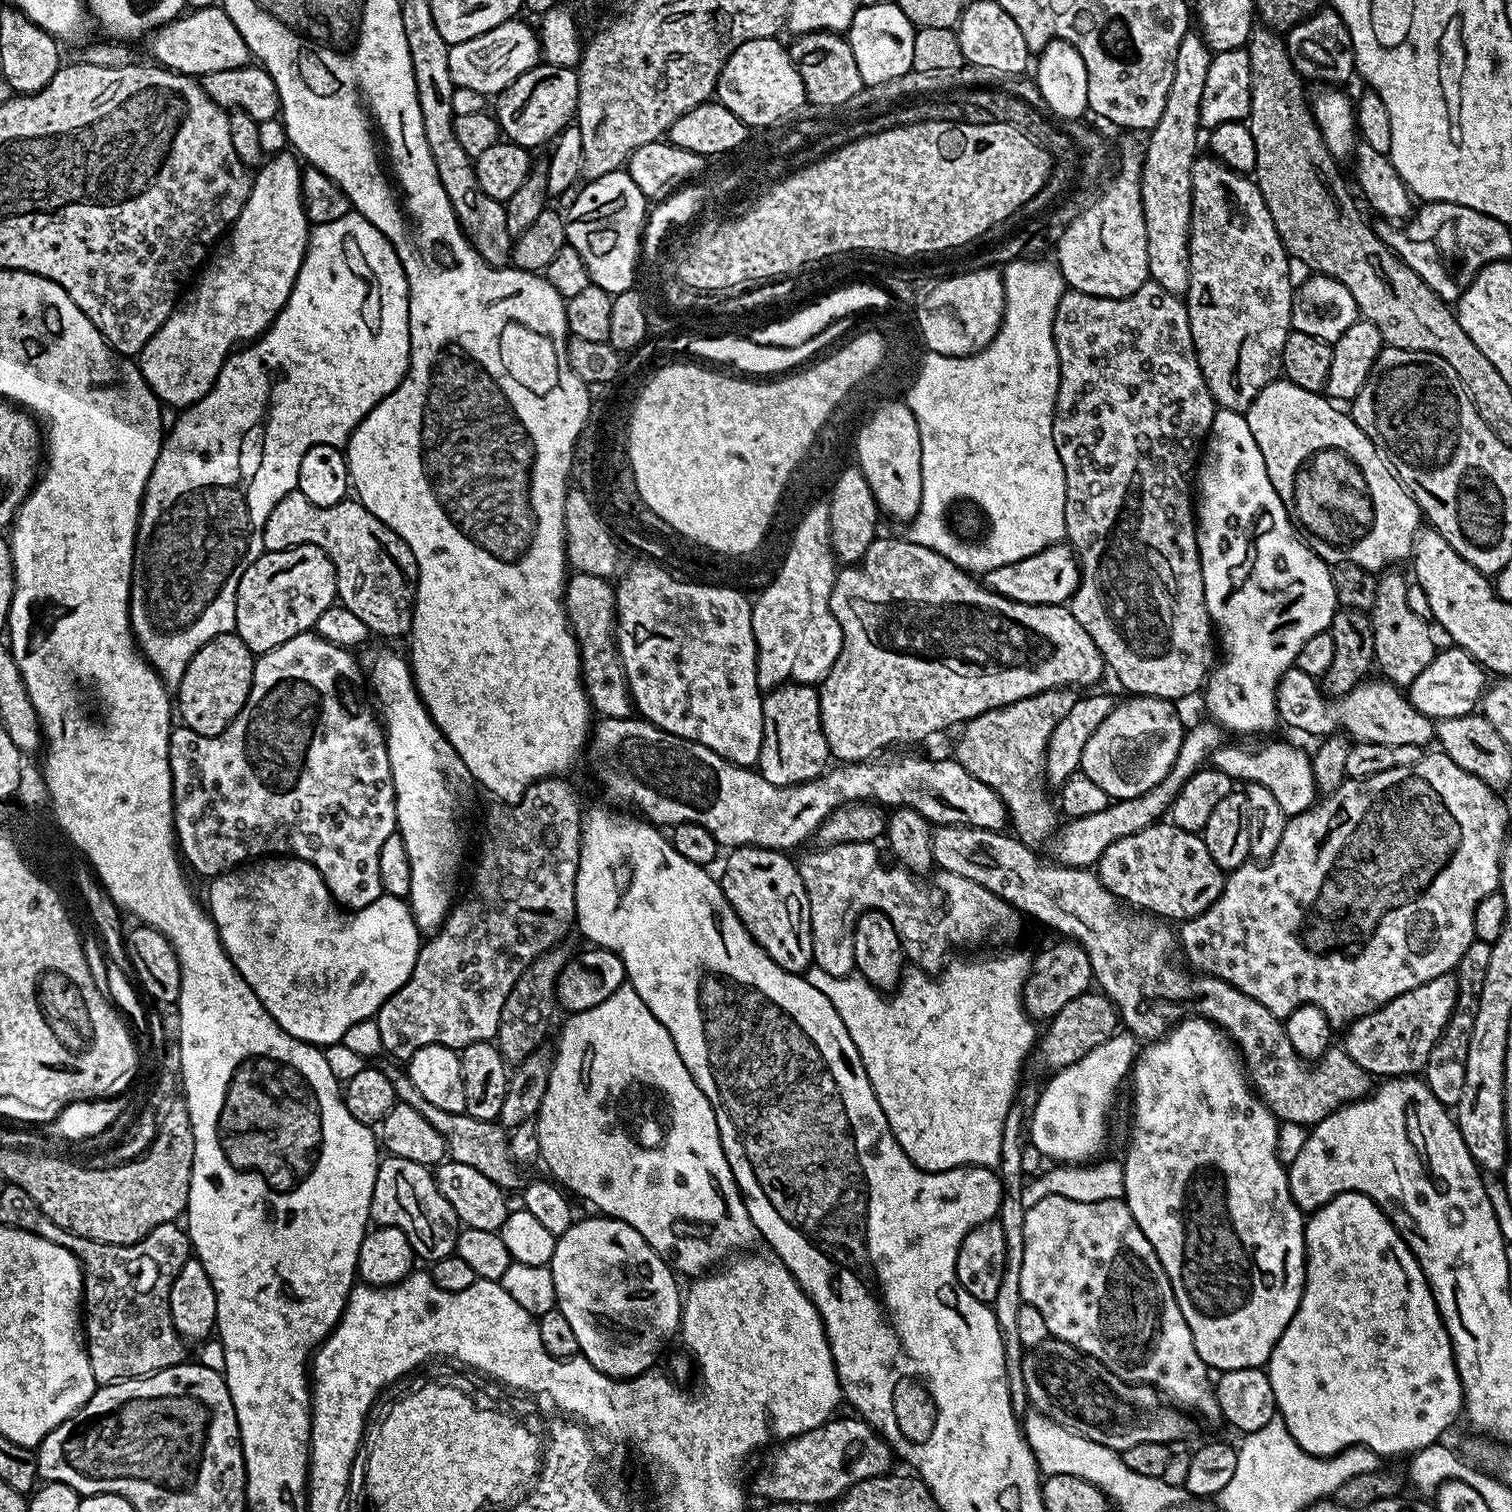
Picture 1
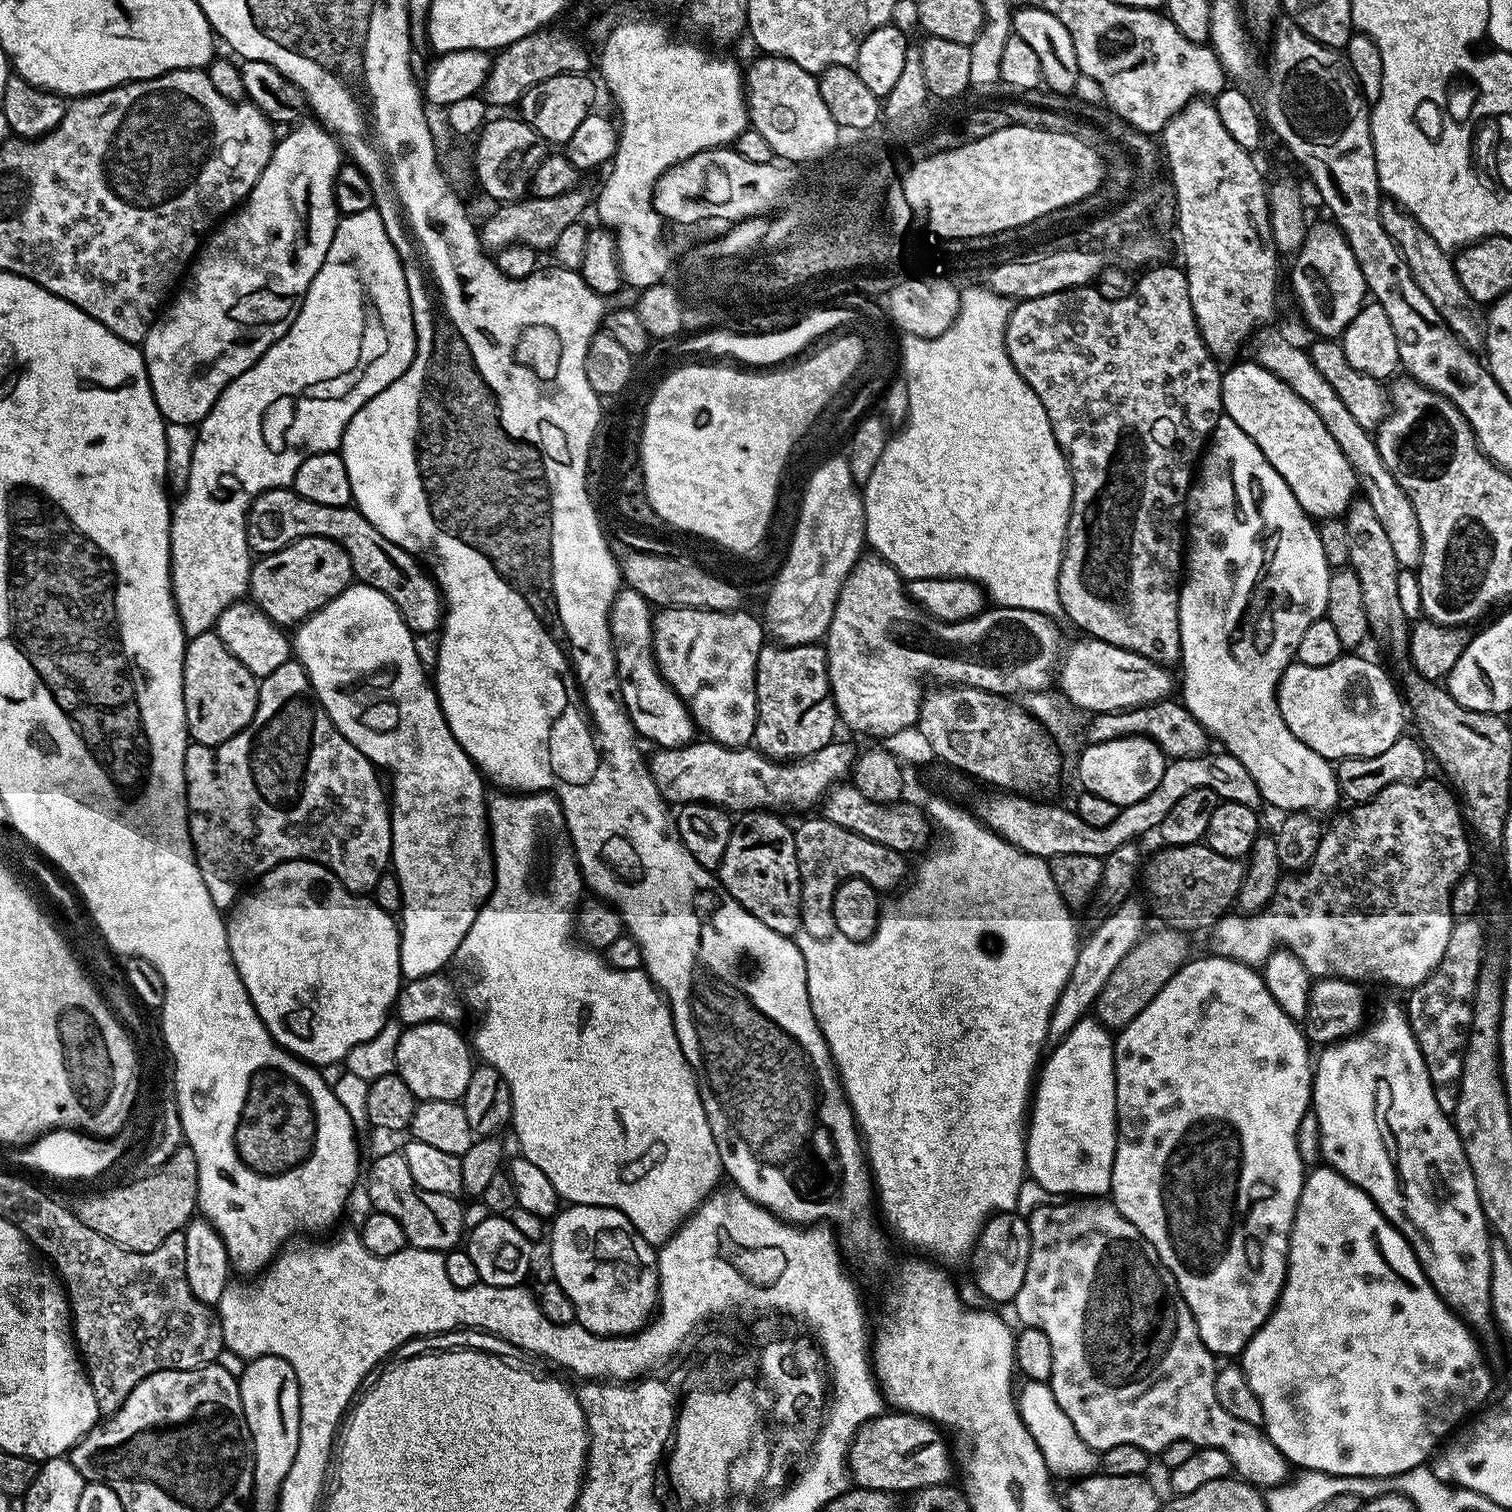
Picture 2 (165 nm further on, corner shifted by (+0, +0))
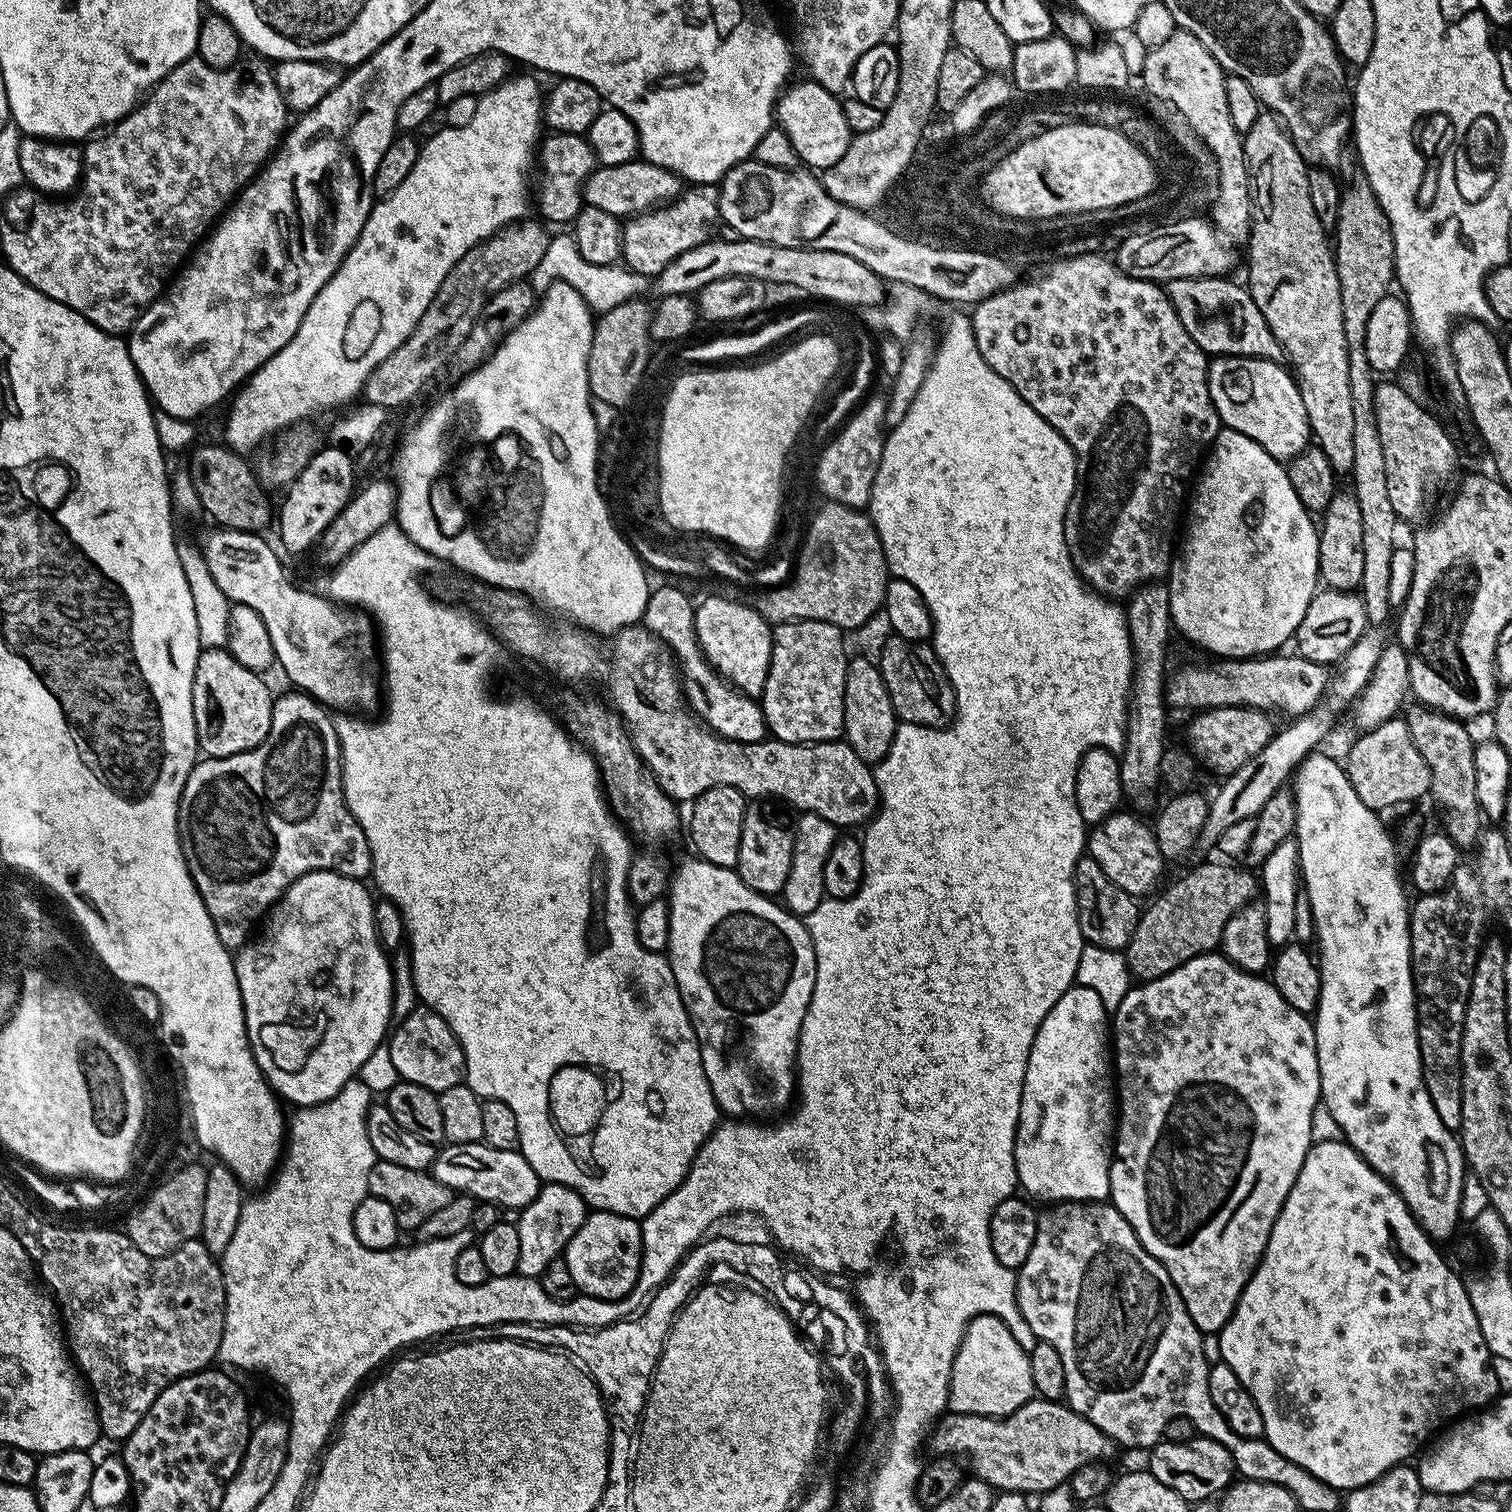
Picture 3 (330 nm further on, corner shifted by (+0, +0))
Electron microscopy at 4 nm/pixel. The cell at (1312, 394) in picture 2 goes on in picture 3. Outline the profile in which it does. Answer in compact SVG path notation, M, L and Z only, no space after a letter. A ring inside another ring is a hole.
M1203 276L1167 281L1166 291L1178 314L1178 322L1186 326L1186 334L1190 334L1209 357L1242 356L1281 363L1285 354L1266 318L1247 287L1231 280L1223 276Z

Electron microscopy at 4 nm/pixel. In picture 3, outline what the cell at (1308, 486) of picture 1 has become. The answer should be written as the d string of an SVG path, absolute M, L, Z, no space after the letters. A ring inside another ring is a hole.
M1215 357L1208 366L1208 389L1221 425L1246 434L1275 460L1289 462L1309 446L1306 406L1302 406L1300 387L1283 363L1254 357Z

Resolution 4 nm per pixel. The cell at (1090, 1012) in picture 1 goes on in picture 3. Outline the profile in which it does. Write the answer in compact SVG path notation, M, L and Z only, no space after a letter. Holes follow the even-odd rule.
M1220 863L1224 864L1200 864L1193 872L1178 877L1168 889L1165 887L1151 901L1153 904L1149 908L1145 907L1141 911L1140 921L1136 923L1136 929L1132 932L1132 941L1129 942L1126 949L1128 969L1137 981L1162 978L1178 966L1190 962L1190 958L1202 956L1206 952L1216 952L1221 947L1223 927L1236 911L1254 900L1258 892L1258 880L1253 873L1251 876L1246 869L1235 868L1232 865L1235 863Z

